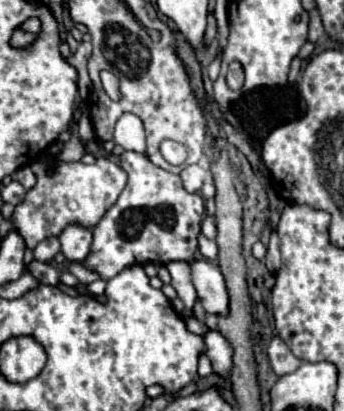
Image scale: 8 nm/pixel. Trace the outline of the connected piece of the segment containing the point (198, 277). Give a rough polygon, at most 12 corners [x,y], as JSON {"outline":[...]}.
{"outline":[[194,260],[192,282],[204,310],[226,316],[230,298],[218,266]]}

